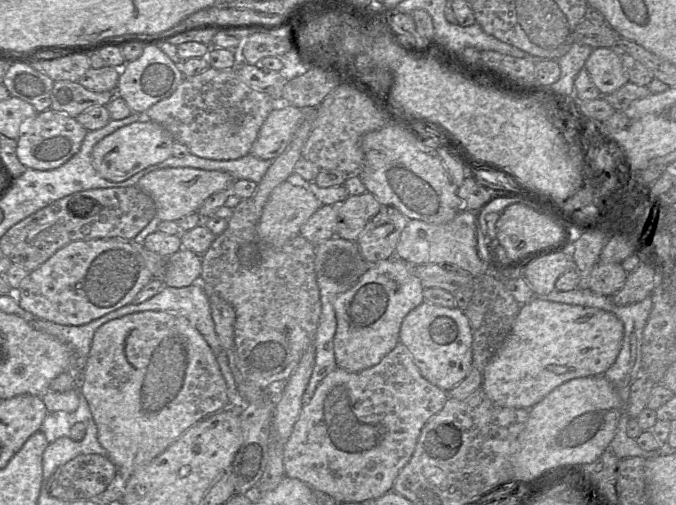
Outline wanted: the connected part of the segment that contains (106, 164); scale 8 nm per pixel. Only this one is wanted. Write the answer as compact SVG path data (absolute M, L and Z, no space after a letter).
M144 113L139 121L123 126L100 140L92 151L92 165L103 178L114 182L124 181L148 166L173 156L173 143L171 134Z

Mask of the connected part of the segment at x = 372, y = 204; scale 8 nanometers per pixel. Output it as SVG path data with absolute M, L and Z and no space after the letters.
M369 191L349 195L338 206L336 236L357 241L366 224L380 211L381 203Z

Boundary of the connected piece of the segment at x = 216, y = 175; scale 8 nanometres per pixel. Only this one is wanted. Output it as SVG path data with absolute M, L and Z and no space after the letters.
M167 167L144 175L137 186L151 196L156 215L161 221L177 221L193 212L198 212L204 200L220 190L230 190L234 178L225 171L203 170L191 167Z

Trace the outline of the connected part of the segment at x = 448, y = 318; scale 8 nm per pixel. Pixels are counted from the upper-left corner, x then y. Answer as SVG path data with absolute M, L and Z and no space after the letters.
M423 301L403 319L399 341L411 352L414 363L421 375L431 384L444 391L449 391L458 385L473 367L472 329L468 317L458 307L447 308Z

